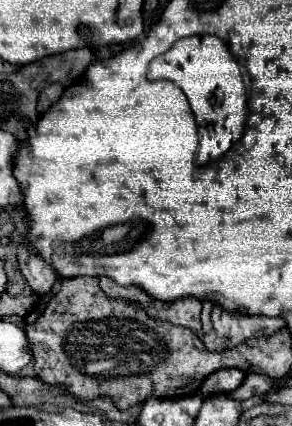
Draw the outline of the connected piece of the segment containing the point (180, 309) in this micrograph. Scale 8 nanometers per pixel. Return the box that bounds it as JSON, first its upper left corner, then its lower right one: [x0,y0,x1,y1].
[101,279,203,337]

